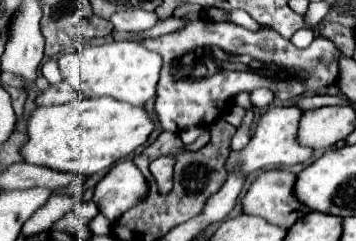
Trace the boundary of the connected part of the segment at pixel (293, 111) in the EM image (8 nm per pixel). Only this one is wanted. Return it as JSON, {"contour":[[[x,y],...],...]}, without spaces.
{"contour":[[[270,106],[256,122],[256,128],[250,136],[250,142],[242,150],[230,152],[226,160],[226,170],[232,174],[236,170],[244,174],[252,174],[262,168],[286,168],[294,164],[302,164],[312,156],[310,148],[302,148],[296,142],[296,128],[298,128],[298,118],[302,110],[296,106]]]}

